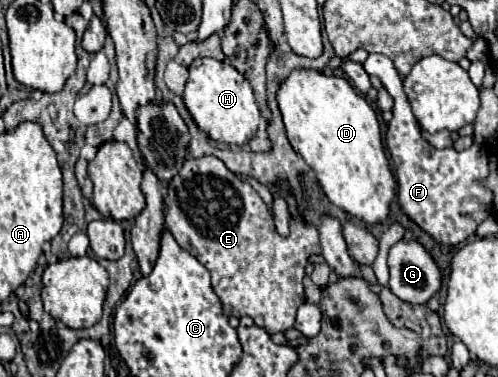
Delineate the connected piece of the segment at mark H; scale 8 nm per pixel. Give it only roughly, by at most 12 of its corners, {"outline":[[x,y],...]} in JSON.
{"outline":[[198,58],[182,98],[214,142],[244,146],[262,122],[228,60]]}

